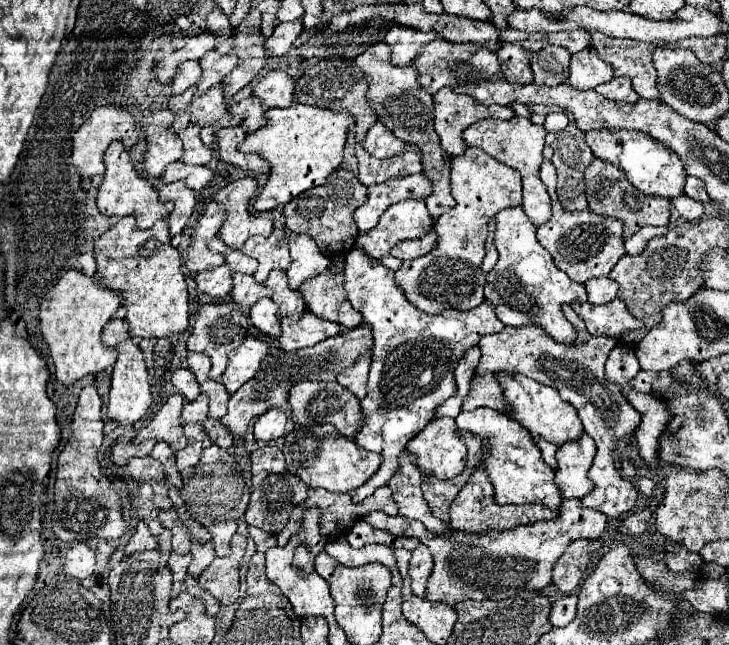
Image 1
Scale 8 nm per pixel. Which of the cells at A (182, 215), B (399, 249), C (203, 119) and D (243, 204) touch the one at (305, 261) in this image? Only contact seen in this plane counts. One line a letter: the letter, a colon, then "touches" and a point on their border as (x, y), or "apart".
A: apart
B: apart
C: apart
D: apart

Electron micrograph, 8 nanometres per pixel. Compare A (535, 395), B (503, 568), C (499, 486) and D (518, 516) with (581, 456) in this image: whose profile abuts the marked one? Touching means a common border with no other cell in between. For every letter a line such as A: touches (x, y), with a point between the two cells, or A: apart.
A: touches (572, 441)
B: touches (572, 497)
C: touches (557, 485)
D: apart

